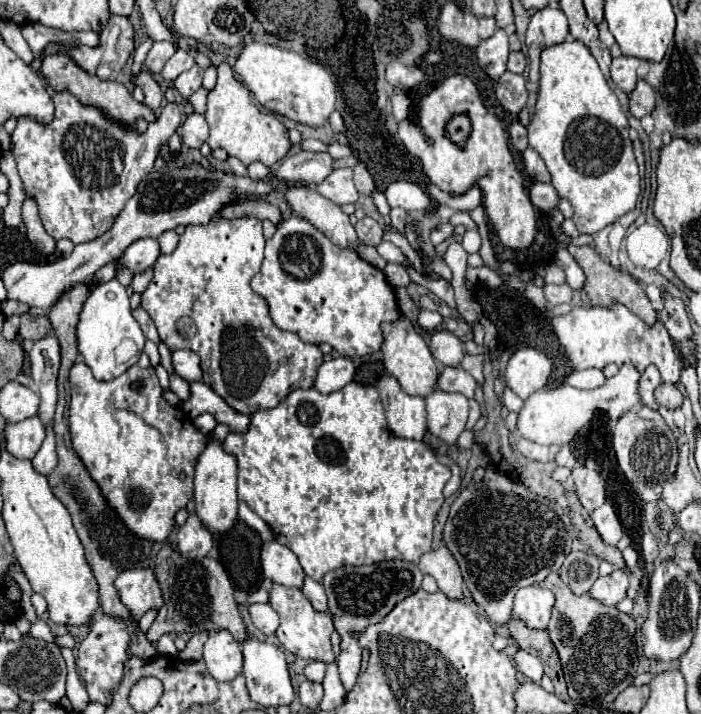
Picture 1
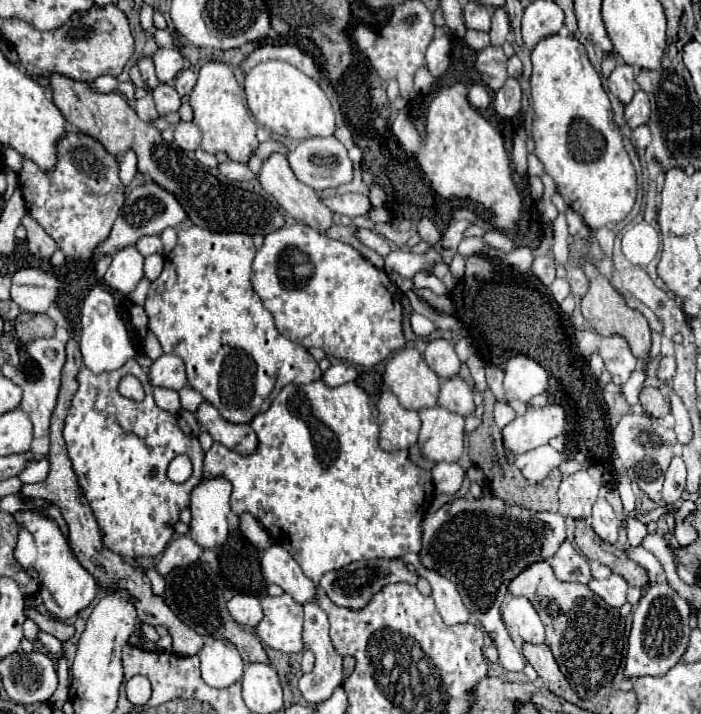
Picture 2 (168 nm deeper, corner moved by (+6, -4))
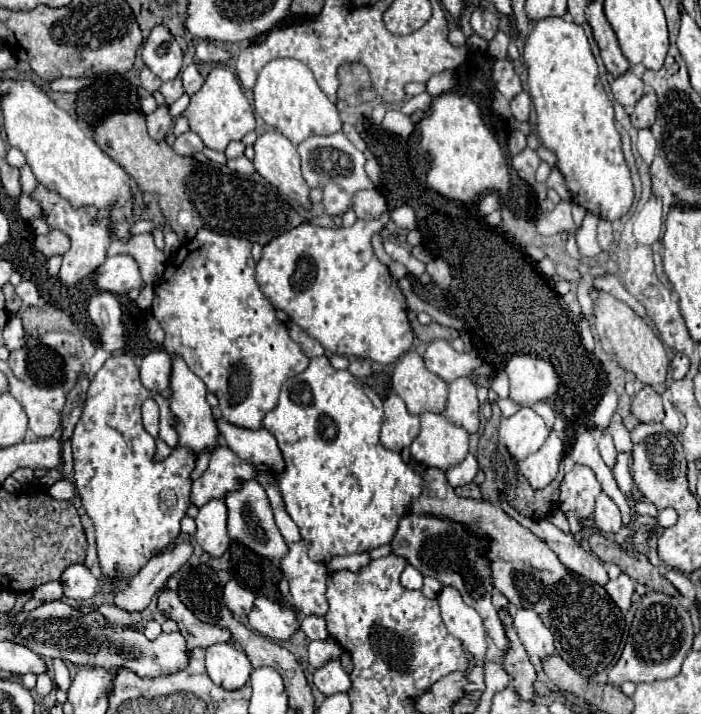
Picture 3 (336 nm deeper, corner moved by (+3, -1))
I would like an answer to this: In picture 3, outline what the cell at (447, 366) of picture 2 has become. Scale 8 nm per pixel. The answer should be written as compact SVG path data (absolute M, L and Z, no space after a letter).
M435 340L425 350L425 366L429 372L437 374L445 382L453 382L461 376L469 376L473 368L481 364L475 352L465 354L453 350L453 346L447 340Z

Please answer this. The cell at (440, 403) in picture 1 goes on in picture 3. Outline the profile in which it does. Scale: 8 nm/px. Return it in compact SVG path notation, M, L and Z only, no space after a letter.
M433 412L421 414L421 432L411 444L411 456L417 462L431 468L447 470L447 468L455 468L455 464L461 464L467 452L469 452L469 434L461 426L451 424L443 414L433 414Z

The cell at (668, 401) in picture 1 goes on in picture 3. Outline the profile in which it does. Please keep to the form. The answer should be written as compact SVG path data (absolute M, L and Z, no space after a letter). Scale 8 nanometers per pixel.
M643 386L633 396L631 414L639 422L661 422L665 418L665 412L663 412L663 406L661 406L661 396L651 386Z

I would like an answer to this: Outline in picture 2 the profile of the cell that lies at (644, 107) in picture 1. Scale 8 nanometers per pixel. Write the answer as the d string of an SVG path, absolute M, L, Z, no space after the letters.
M636 91L632 101L624 107L624 117L626 123L634 129L638 125L644 125L650 117L650 103L648 103L648 95L644 91Z

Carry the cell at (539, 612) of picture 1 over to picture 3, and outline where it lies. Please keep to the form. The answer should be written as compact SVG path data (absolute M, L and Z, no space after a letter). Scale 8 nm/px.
M521 608L521 610L515 612L513 618L515 618L515 622L513 622L513 624L515 624L515 630L517 630L517 634L519 634L525 650L527 650L531 656L543 660L543 658L555 654L553 636L551 636L551 632L543 626L541 618L539 618L535 612Z

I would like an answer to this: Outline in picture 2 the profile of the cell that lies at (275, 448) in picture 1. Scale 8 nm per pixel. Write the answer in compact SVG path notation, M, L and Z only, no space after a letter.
M320 379L312 381L310 385L286 385L276 395L270 409L252 419L252 429L256 431L256 437L258 437L256 451L250 453L250 455L240 455L236 451L230 451L222 443L214 443L212 449L206 453L206 459L204 459L204 477L216 477L216 475L228 477L228 481L234 487L232 489L232 511L236 515L242 515L242 513L254 515L264 525L264 529L268 531L272 541L278 543L278 545L284 545L288 549L288 553L296 559L296 563L302 567L304 575L308 579L312 579L312 583L318 583L324 573L346 567L348 563L354 563L354 561L396 559L396 557L404 557L406 553L420 553L422 519L424 519L424 513L426 513L432 497L434 497L432 473L418 467L416 463L412 463L408 451L390 451L390 453L386 453L384 449L380 449L376 417L378 417L378 411L376 411L373 399L365 391L362 391L356 382L349 382L346 385L334 387L334 389L326 387Z

